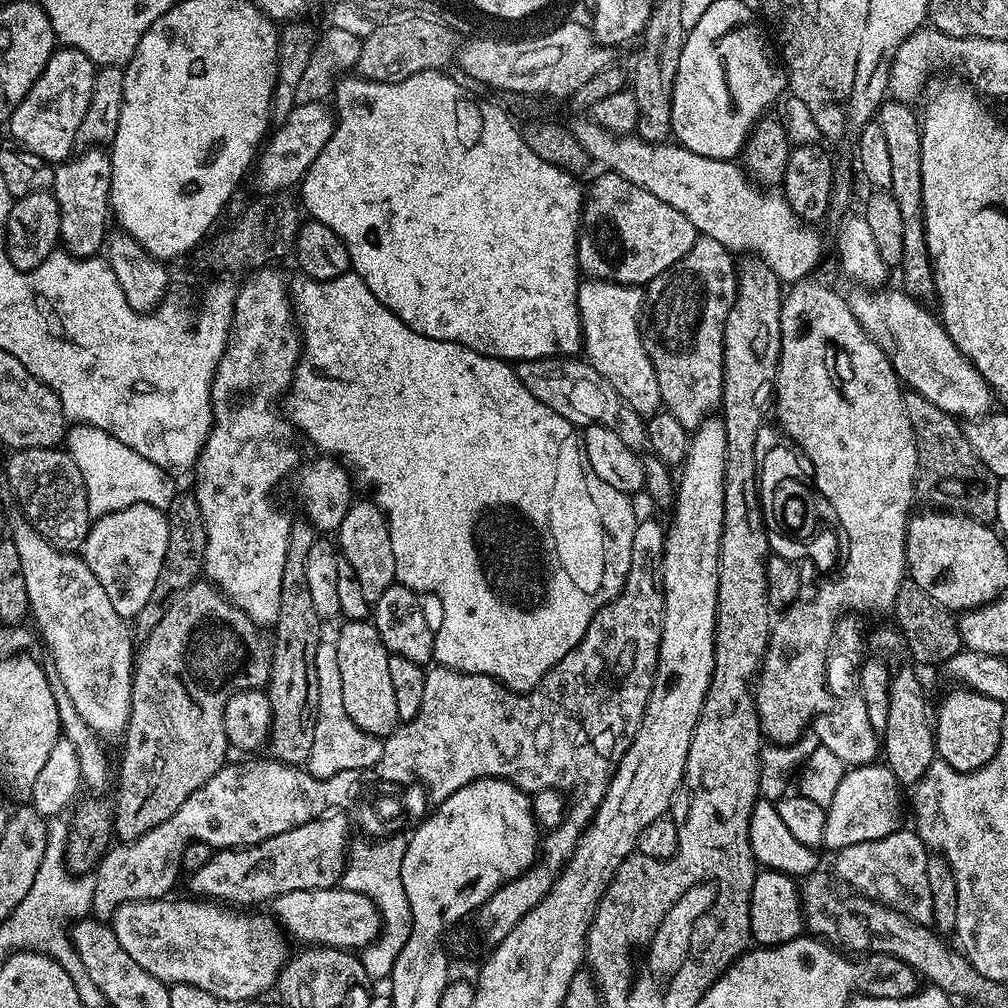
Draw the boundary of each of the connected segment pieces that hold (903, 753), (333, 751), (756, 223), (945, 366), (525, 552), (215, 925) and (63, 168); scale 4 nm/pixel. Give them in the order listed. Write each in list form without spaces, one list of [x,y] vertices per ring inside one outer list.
[[[895,669],[890,686],[890,714],[882,733],[882,756],[901,786],[915,786],[937,760],[934,720],[924,701],[924,688],[916,677],[917,669]]]
[[[322,642],[318,646],[314,654],[314,670],[318,670],[318,714],[314,722],[314,747],[310,750],[306,770],[317,780],[328,780],[334,774],[342,774],[342,770],[360,772],[364,768],[375,769],[382,758],[384,740],[366,734],[366,730],[358,730],[350,714],[346,714],[335,643]]]
[[[580,118],[577,124],[571,125],[572,133],[582,142],[589,161],[596,160],[601,169],[609,172],[617,172],[622,178],[634,182],[634,186],[642,186],[642,190],[650,190],[654,198],[662,198],[666,206],[674,206],[686,218],[690,218],[697,233],[702,236],[714,238],[714,242],[722,242],[729,252],[739,254],[743,248],[753,248],[755,255],[764,261],[766,267],[776,275],[785,285],[791,286],[799,281],[809,279],[812,272],[820,264],[820,255],[824,252],[824,244],[820,236],[815,232],[811,223],[805,222],[794,214],[790,202],[780,190],[764,190],[759,192],[757,181],[750,178],[739,163],[718,158],[706,158],[702,154],[694,154],[686,150],[678,142],[665,142],[651,144],[641,140],[635,134],[627,136],[615,136],[613,132],[607,132],[605,128],[593,124],[591,119]]]
[[[859,286],[853,287],[851,290],[853,292],[847,293],[846,299],[854,318],[858,318],[858,322],[868,331],[868,335],[888,353],[892,369],[896,371],[896,375],[911,391],[917,392],[930,402],[934,402],[934,406],[938,406],[938,410],[949,412],[951,416],[963,418],[965,421],[987,416],[993,411],[994,393],[992,387],[981,378],[976,367],[963,356],[958,350],[958,346],[954,346],[954,342],[948,337],[948,331],[944,329],[943,323],[924,309],[927,307],[924,307],[903,290],[884,292],[888,290],[869,290]]]
[[[349,270],[346,274],[342,274],[333,280],[310,280],[304,278],[301,279],[301,281],[301,284],[298,285],[297,288],[295,285],[290,292],[290,299],[294,305],[296,322],[302,329],[302,355],[299,364],[296,365],[296,374],[292,378],[292,386],[288,389],[282,400],[282,408],[284,404],[285,409],[283,408],[283,411],[286,413],[287,419],[291,421],[299,431],[301,428],[301,430],[308,435],[308,440],[317,448],[317,453],[339,458],[343,461],[350,469],[355,483],[359,485],[359,487],[361,484],[361,486],[368,491],[365,492],[367,499],[371,500],[373,504],[377,504],[377,506],[384,511],[384,516],[388,520],[388,529],[390,530],[390,550],[394,550],[396,583],[404,584],[417,594],[433,592],[433,594],[440,599],[440,628],[438,624],[432,641],[432,655],[435,663],[441,668],[452,668],[456,672],[469,672],[470,674],[478,674],[479,676],[489,676],[490,678],[499,680],[501,684],[505,684],[511,692],[523,694],[530,691],[531,688],[537,688],[542,677],[544,677],[559,660],[566,658],[566,654],[570,654],[570,650],[574,650],[579,646],[582,642],[582,638],[586,634],[586,630],[590,626],[590,622],[596,617],[596,612],[599,608],[604,607],[604,605],[608,604],[611,600],[615,600],[616,597],[624,591],[626,574],[630,570],[630,550],[634,546],[634,530],[638,523],[636,508],[628,501],[631,500],[629,493],[614,490],[614,486],[602,482],[602,478],[598,478],[594,474],[594,470],[587,466],[581,467],[581,472],[576,472],[576,456],[578,460],[577,429],[569,420],[562,418],[562,414],[554,414],[554,410],[550,410],[550,406],[538,402],[538,398],[534,398],[534,394],[530,394],[530,390],[526,390],[526,386],[522,386],[522,382],[518,378],[515,367],[513,367],[509,361],[493,360],[491,356],[483,356],[461,344],[426,338],[422,334],[410,330],[410,326],[406,326],[406,322],[399,320],[391,310],[386,306],[382,306],[382,302],[378,302],[378,298],[374,298],[374,294],[370,294],[370,286],[366,286],[366,282],[362,282],[360,275],[354,271]]]
[[[194,898],[172,899],[135,900],[129,904],[121,904],[110,917],[110,926],[118,942],[122,942],[122,950],[126,950],[126,954],[130,954],[130,958],[134,958],[134,962],[138,962],[142,970],[154,974],[154,978],[164,981],[169,986],[199,986],[201,990],[207,990],[222,1002],[247,1002],[263,997],[263,992],[267,988],[268,991],[275,989],[278,974],[284,969],[284,963],[290,959],[290,951],[288,952],[289,941],[285,933],[271,915],[239,916],[236,913],[239,911],[216,902],[199,902]]]
[[[100,146],[85,148],[79,154],[55,165],[56,173],[50,191],[56,195],[60,210],[59,243],[63,251],[85,257],[97,255],[106,244],[104,219],[110,216],[112,158]]]

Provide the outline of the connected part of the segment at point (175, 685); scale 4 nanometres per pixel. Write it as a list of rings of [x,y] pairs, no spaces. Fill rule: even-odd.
[[[201,578],[180,595],[178,602],[174,602],[174,606],[170,606],[170,610],[166,610],[166,614],[162,614],[162,622],[158,622],[158,626],[154,626],[154,630],[148,636],[143,637],[141,644],[144,645],[141,648],[139,645],[134,656],[132,713],[128,719],[128,728],[122,737],[124,757],[120,760],[120,772],[118,768],[120,789],[116,792],[116,804],[114,800],[114,832],[121,841],[137,840],[142,834],[154,830],[154,826],[166,822],[166,818],[175,814],[178,806],[182,806],[182,802],[186,802],[186,798],[190,798],[190,794],[194,794],[194,790],[198,790],[207,780],[214,778],[217,770],[224,767],[229,759],[228,752],[230,753],[230,745],[226,738],[226,726],[224,725],[228,701],[238,692],[263,689],[272,674],[272,646],[269,637],[267,635],[264,637],[260,632],[263,632],[261,625],[255,624],[242,609],[237,608],[215,584]]]

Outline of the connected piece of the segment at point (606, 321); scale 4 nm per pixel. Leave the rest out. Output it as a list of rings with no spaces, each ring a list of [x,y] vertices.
[[[584,278],[576,295],[576,305],[580,314],[580,335],[582,352],[587,363],[592,365],[621,398],[628,403],[641,418],[656,415],[661,411],[662,390],[658,390],[658,374],[646,354],[642,313],[646,303],[646,292],[635,284],[615,284],[609,280]]]

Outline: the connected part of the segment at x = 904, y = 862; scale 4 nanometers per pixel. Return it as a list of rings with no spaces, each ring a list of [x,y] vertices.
[[[899,830],[888,837],[878,838],[877,841],[859,842],[857,845],[837,851],[834,858],[836,858],[837,872],[835,875],[843,883],[849,884],[861,896],[882,904],[885,900],[892,900],[892,884],[904,884],[904,880],[908,880],[908,888],[920,888],[920,877],[927,874],[930,852],[924,847],[915,831]]]

